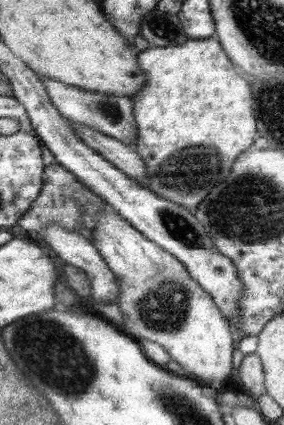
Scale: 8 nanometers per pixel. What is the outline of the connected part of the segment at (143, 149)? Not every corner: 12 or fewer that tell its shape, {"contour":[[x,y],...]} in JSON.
{"contour":[[216,35],[137,52],[145,186],[192,212],[256,137]]}

